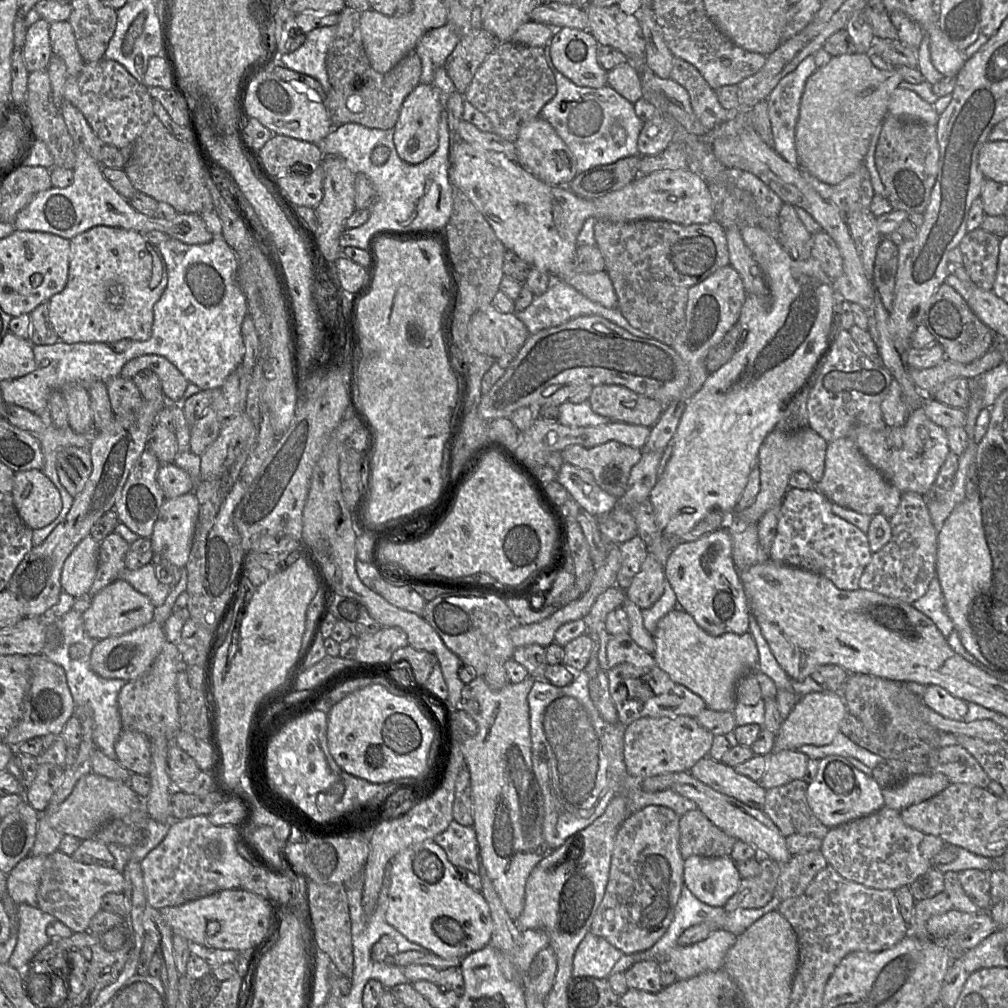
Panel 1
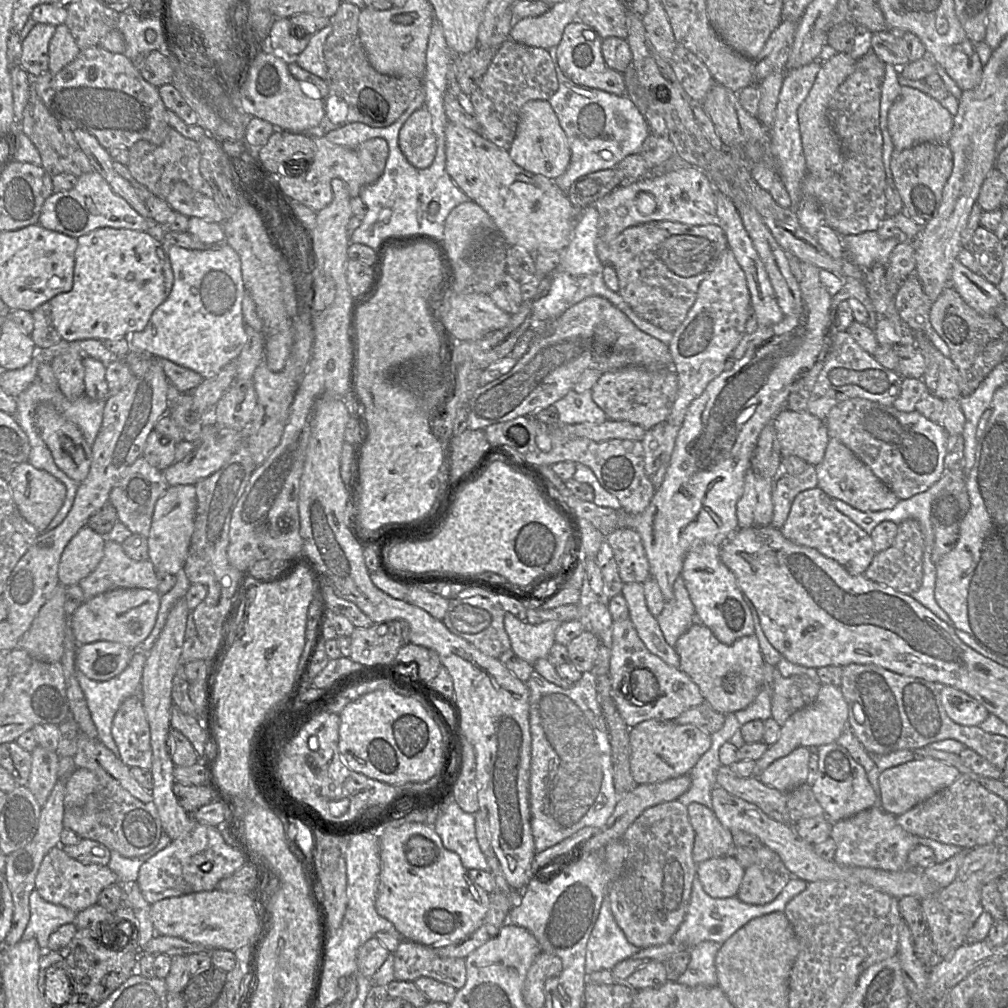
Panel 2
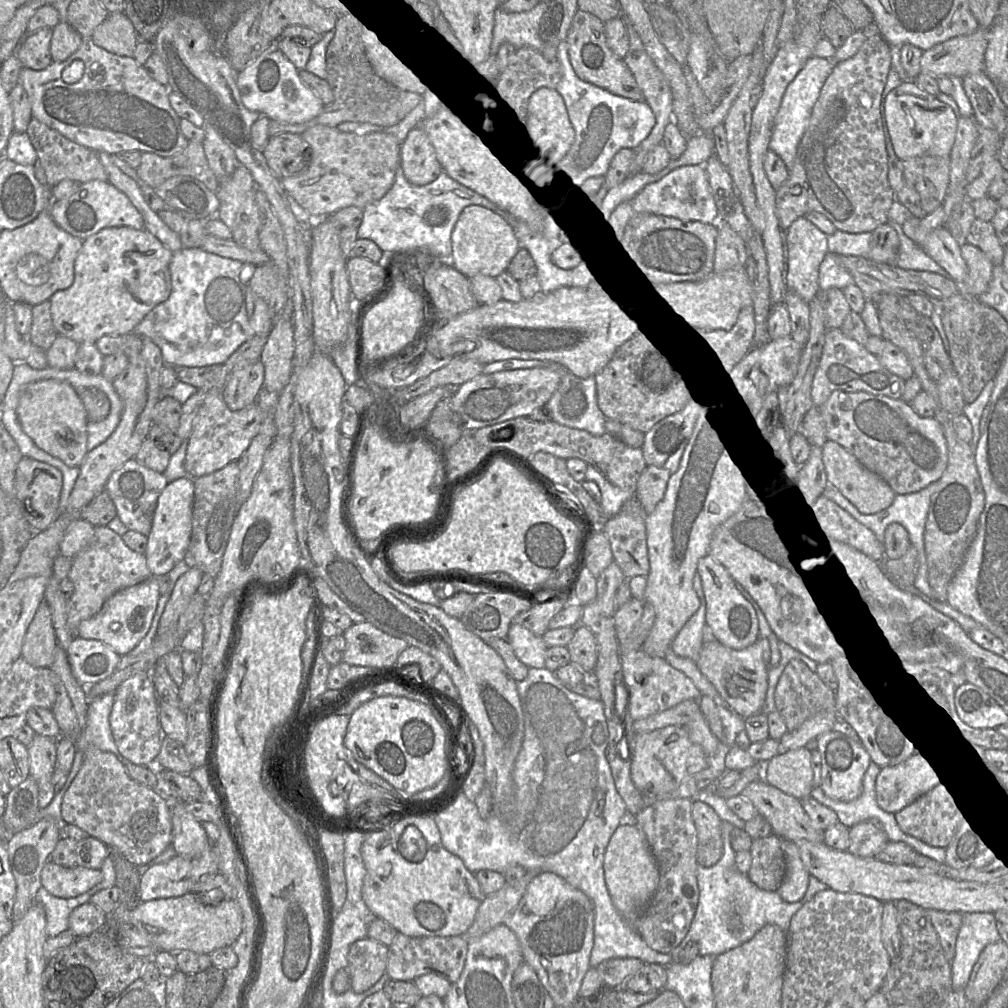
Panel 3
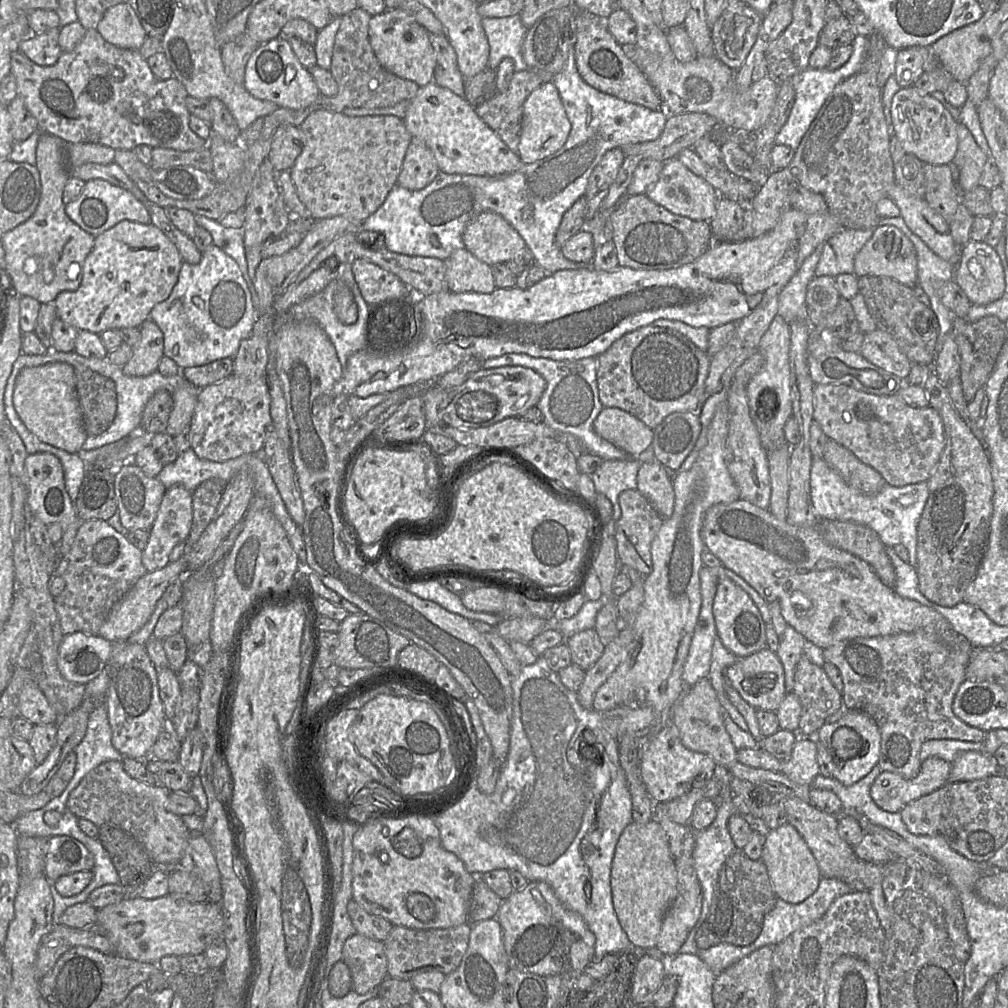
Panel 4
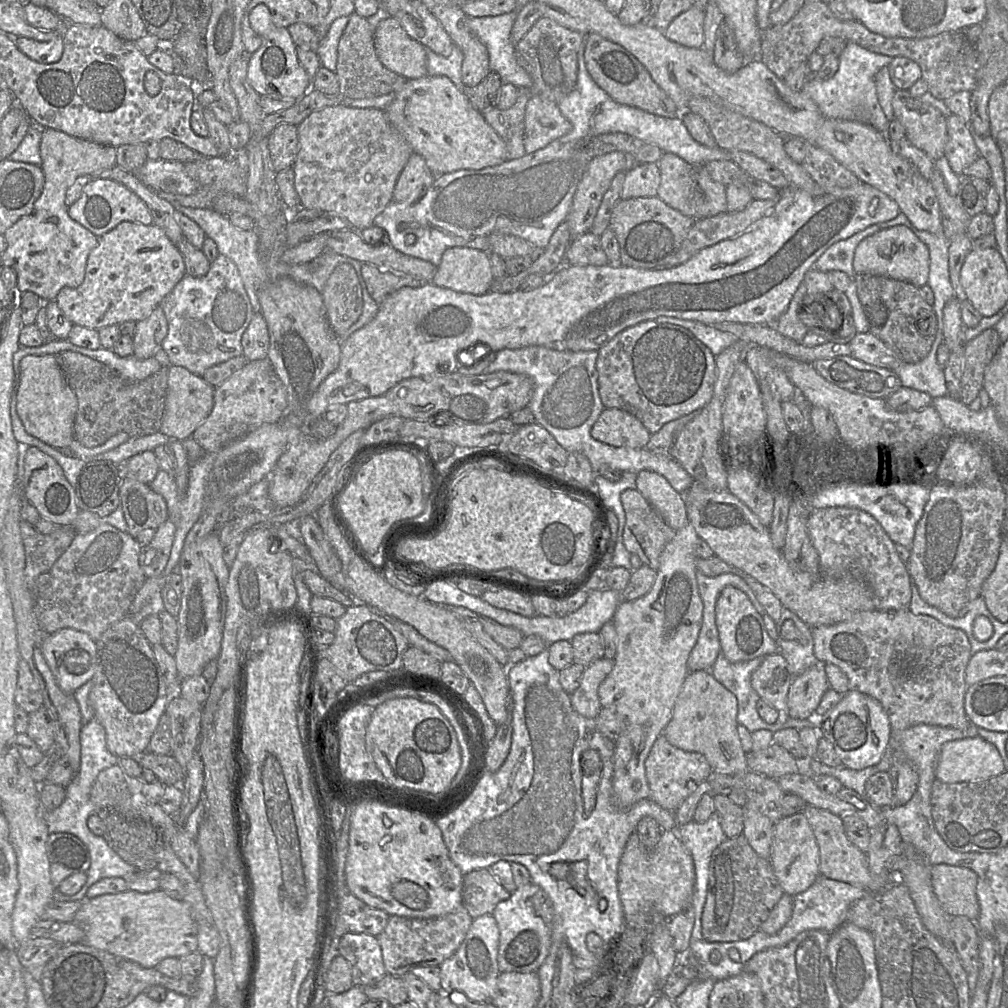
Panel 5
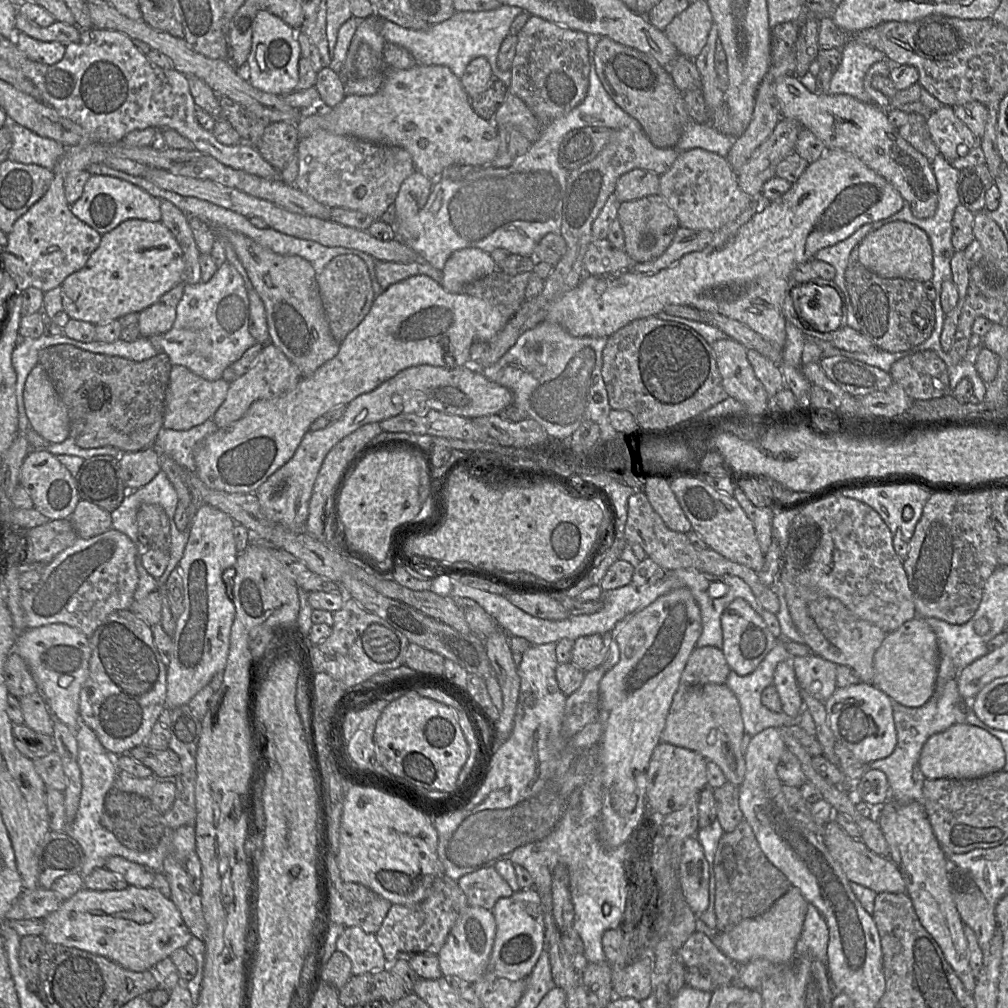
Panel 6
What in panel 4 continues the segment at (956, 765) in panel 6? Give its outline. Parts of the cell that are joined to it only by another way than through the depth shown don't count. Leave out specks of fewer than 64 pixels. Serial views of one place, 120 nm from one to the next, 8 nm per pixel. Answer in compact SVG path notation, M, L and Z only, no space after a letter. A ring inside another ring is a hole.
M966 751L952 763L948 783L974 781L994 776L999 770L995 757L982 751Z

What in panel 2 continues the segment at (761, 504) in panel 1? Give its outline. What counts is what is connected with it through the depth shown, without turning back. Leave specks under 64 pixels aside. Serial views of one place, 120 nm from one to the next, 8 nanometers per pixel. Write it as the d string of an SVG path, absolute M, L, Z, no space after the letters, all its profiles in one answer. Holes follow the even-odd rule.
M782 409L774 418L773 425L780 444L782 457L795 455L807 464L817 466L823 459L829 435L826 424L807 410L802 412Z

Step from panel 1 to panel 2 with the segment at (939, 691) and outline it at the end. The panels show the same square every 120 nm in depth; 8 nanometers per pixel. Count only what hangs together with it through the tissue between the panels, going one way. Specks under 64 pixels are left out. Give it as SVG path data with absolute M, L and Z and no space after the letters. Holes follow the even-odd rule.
M942 686L940 695L947 715L957 724L979 726L990 715L980 702L952 686Z

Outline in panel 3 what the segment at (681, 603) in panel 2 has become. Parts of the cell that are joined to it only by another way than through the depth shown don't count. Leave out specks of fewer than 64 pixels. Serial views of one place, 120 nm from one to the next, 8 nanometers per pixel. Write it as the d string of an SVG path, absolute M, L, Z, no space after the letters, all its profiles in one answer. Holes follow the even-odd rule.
M696 573L694 575L692 583L693 589L700 599L700 606L699 609L691 616L691 618L677 633L671 642L671 649L676 655L690 658L695 661L704 644L703 629L706 625L706 602L699 574Z

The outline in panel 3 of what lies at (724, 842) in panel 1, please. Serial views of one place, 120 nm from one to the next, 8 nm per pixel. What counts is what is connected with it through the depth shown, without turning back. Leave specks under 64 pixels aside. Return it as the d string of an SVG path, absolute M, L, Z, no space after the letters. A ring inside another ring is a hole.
M697 799L693 800L692 818L698 835L697 863L710 867L716 864L723 854L723 821L710 805Z

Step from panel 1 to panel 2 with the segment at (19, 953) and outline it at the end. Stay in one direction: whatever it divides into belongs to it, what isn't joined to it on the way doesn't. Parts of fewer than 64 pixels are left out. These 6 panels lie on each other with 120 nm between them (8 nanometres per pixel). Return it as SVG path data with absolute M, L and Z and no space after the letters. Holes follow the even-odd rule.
M37 890L29 896L30 918L21 940L35 938L42 951L46 951L49 936L64 924L73 923L76 912L61 905L45 901Z

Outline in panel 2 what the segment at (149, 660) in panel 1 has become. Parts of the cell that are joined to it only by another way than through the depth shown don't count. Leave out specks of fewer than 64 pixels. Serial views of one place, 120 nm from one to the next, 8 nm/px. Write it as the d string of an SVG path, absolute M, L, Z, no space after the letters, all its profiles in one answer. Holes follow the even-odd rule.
M118 642L81 644L76 651L76 668L92 680L107 681L126 669L134 652Z

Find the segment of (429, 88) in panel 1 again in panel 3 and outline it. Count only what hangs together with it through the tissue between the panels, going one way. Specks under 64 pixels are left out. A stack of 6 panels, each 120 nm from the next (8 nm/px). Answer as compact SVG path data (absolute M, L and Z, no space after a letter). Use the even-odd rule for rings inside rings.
M420 125L408 132L401 145L400 166L407 181L415 186L434 181L443 170L429 136Z

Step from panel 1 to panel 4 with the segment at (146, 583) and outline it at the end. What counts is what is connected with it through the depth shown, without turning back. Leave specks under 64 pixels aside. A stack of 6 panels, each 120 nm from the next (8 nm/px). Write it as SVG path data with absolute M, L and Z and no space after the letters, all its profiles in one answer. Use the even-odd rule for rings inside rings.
M106 520L82 522L70 551L60 557L54 572L66 582L63 592L54 598L64 635L78 631L99 634L113 606L148 572L142 563L142 552Z

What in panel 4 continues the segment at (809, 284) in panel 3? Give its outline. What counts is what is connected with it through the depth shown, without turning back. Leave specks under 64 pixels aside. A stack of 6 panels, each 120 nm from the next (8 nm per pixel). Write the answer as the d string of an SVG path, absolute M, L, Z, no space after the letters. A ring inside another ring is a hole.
M818 246L803 262L796 274L778 294L778 314L789 324L793 321L807 321L806 290L815 276L815 270L822 254Z

